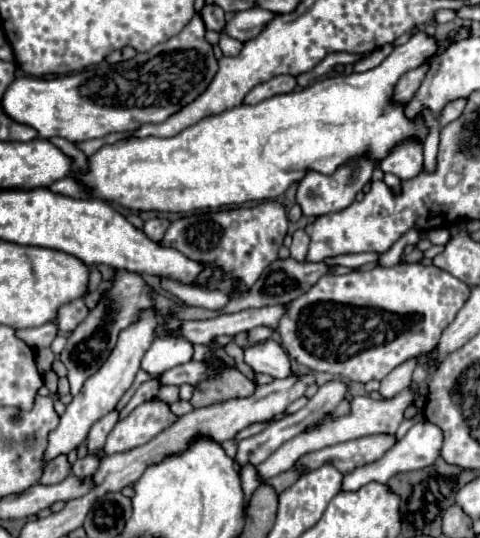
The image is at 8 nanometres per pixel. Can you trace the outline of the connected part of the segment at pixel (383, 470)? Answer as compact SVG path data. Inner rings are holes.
M430 421L416 423L382 459L378 459L374 463L360 465L354 471L346 473L344 481L342 481L342 491L358 491L360 487L364 487L364 485L368 485L372 481L376 481L376 483L388 483L388 479L392 475L396 475L396 473L428 467L430 463L434 463L440 457L438 455L440 447L442 447L442 431L438 431L438 427L434 427L434 423L430 423Z

